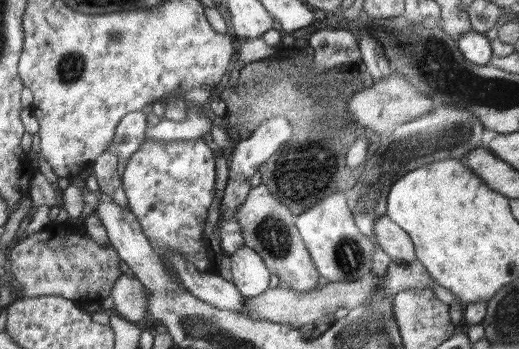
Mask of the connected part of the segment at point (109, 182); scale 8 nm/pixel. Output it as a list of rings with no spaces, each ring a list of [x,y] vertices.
[[[113,149],[103,151],[90,165],[92,173],[97,178],[99,191],[109,194],[115,203],[127,208],[125,189],[123,189],[119,173],[117,173],[117,156]]]

